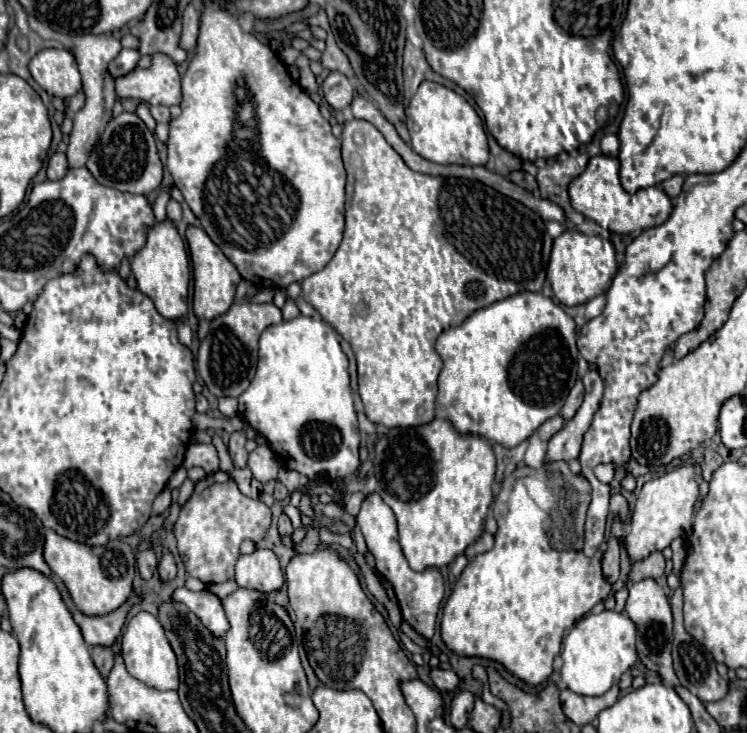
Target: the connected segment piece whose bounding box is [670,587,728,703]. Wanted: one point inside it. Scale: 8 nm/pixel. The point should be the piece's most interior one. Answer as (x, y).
(696, 669)

